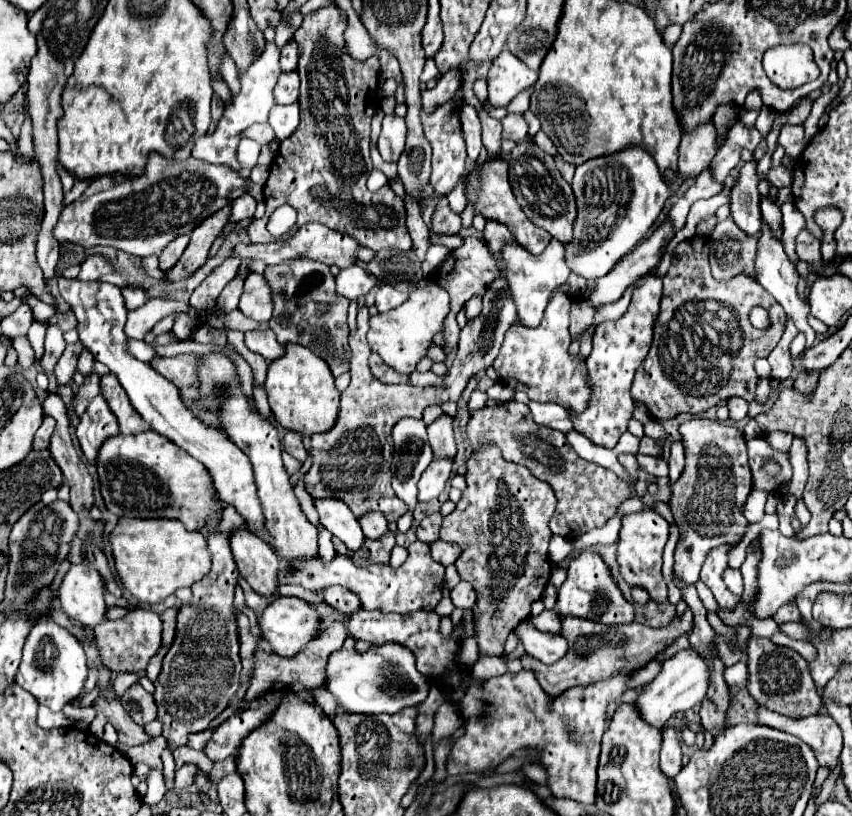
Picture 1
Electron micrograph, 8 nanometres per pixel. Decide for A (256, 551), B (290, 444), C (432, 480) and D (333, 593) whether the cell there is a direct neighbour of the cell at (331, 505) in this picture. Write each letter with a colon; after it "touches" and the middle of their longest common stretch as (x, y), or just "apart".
A: apart
B: apart
C: apart
D: apart

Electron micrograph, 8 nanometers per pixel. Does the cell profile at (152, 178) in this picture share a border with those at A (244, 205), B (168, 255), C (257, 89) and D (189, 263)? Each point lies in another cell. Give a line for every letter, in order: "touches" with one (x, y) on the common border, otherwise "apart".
A: touches (241, 196)
B: touches (172, 240)
C: touches (213, 163)
D: touches (208, 216)

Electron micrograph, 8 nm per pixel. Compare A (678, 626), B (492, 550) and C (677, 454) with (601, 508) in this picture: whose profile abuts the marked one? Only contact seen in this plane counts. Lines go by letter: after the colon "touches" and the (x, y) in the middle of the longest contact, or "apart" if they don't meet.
A: apart
B: touches (532, 474)
C: apart

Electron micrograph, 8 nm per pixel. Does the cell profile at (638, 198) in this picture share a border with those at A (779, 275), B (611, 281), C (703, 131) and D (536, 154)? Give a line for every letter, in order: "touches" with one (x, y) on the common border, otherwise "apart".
A: apart
B: touches (621, 258)
C: touches (675, 182)
D: touches (576, 214)

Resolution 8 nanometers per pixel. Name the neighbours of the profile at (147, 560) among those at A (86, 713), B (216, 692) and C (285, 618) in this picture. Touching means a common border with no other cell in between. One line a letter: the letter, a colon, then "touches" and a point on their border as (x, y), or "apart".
A: apart
B: touches (210, 565)
C: apart

